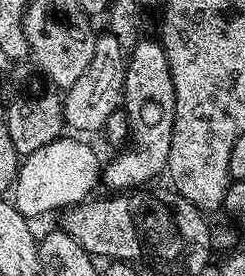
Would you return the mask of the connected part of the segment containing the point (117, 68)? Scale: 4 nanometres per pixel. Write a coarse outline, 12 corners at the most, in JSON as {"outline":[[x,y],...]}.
{"outline":[[109,31],[64,93],[66,125],[98,133],[123,104],[126,63]]}

